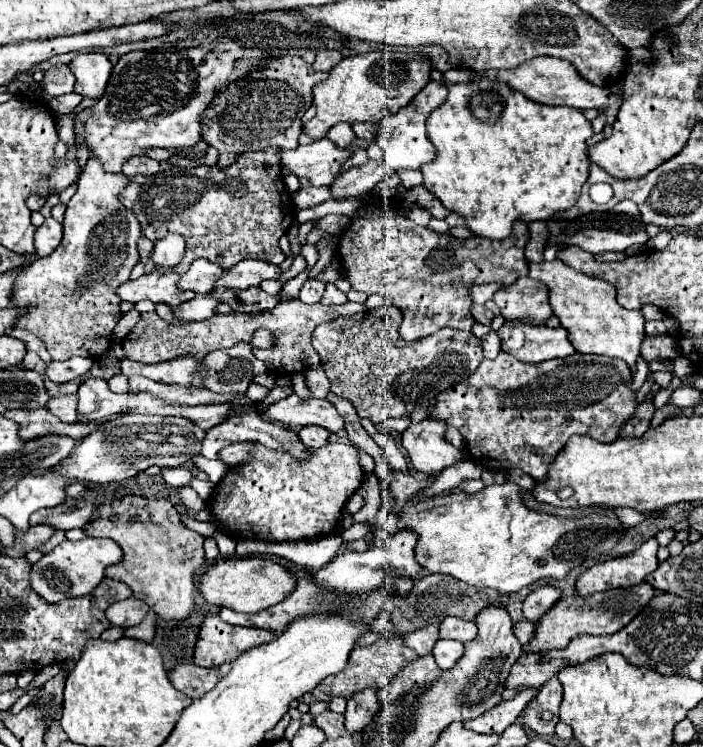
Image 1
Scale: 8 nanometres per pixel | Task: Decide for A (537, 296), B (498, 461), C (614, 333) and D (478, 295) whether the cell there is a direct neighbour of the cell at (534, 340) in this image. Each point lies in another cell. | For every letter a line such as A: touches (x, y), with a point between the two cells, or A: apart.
A: touches (524, 322)
B: touches (532, 361)
C: touches (568, 337)
D: apart

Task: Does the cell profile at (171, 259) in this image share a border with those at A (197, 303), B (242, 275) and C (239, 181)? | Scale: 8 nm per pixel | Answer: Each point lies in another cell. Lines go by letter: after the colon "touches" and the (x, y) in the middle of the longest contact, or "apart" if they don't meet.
A: apart
B: apart
C: touches (184, 247)

